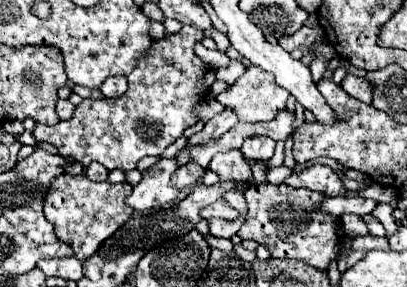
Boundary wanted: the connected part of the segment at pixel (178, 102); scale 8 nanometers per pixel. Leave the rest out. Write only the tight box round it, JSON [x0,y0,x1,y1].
[56,27,214,169]

